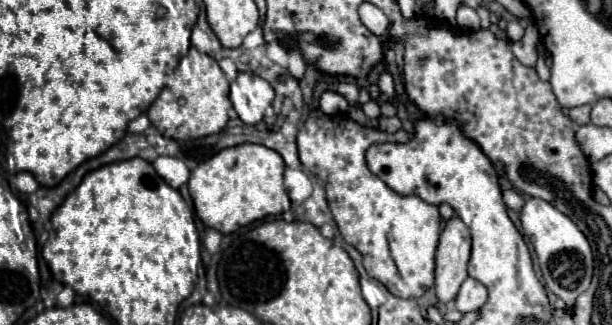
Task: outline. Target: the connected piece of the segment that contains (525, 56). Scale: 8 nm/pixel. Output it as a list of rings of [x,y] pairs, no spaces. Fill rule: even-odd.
[[[530,23],[526,27],[522,40],[512,42],[514,56],[526,66],[534,66],[536,64],[536,44],[538,44],[538,40],[540,40],[538,28],[536,24]]]

